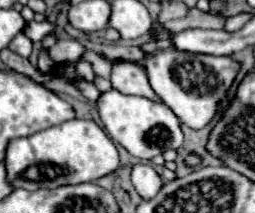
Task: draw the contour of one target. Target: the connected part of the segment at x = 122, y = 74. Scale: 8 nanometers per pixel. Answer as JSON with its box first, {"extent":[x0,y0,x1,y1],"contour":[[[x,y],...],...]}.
{"extent":[110,63,160,103],"contour":[[[136,63],[114,65],[110,81],[112,81],[112,87],[124,95],[138,95],[138,97],[146,97],[150,101],[160,103],[160,97],[150,87],[146,73]]]}

